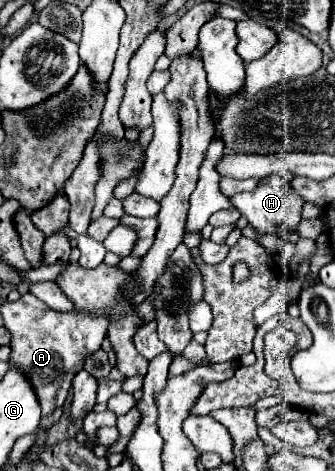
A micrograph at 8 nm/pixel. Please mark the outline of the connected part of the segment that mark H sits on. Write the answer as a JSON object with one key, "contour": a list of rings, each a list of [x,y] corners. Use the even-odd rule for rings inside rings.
{"contour":[[[271,174],[271,176],[261,178],[259,180],[259,186],[255,190],[235,194],[231,198],[231,202],[249,220],[249,224],[255,230],[261,230],[265,234],[275,234],[279,224],[289,224],[295,230],[299,226],[299,222],[301,222],[301,206],[303,206],[303,200],[301,200],[299,194],[295,194],[295,190],[291,188],[291,184],[287,184],[287,182],[283,182],[279,178],[279,174]]]}

